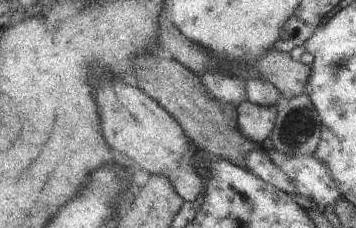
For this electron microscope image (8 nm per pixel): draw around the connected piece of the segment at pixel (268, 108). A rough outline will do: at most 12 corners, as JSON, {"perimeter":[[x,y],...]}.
{"perimeter":[[279,105],[238,108],[240,132],[260,146],[270,140]]}

